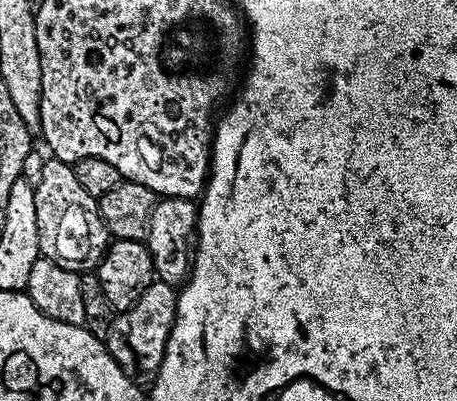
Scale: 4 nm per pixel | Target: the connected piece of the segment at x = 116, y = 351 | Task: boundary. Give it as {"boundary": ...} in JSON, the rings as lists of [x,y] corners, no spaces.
{"boundary":[[[155,281],[140,293],[140,297],[127,311],[117,312],[111,318],[110,328],[104,332],[106,352],[124,369],[133,383],[149,385],[158,376],[164,361],[164,349],[168,345],[170,330],[176,317],[178,291],[172,285]]]}

